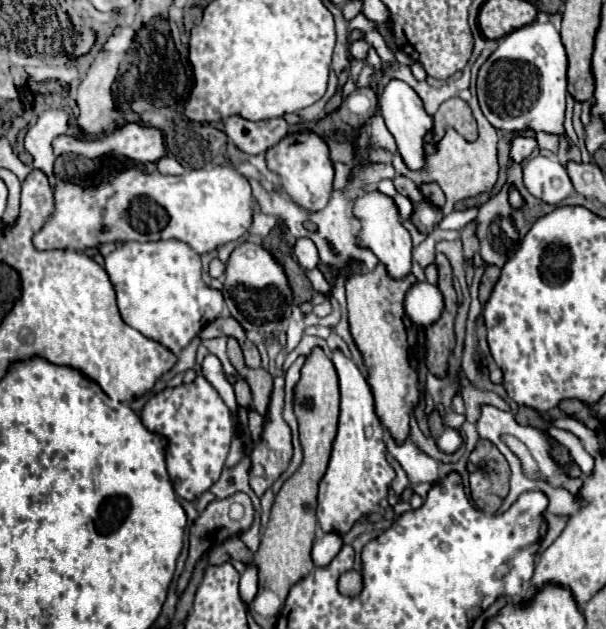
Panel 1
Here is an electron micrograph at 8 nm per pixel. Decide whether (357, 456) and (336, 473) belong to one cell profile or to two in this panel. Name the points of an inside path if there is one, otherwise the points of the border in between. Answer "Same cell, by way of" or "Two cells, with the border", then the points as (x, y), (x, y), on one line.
Same cell, by way of (345, 464)

